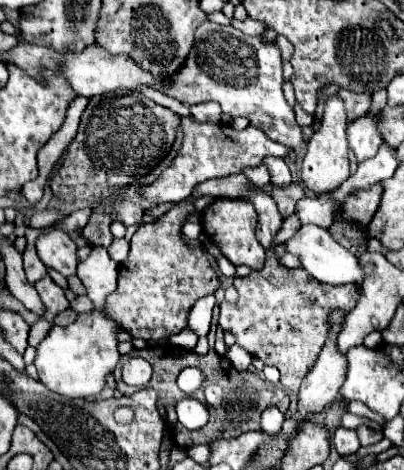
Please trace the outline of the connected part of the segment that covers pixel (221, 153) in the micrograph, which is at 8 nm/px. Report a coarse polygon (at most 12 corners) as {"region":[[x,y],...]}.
{"region":[[180,118],[184,140],[140,196],[176,204],[208,178],[294,151],[248,126]]}

